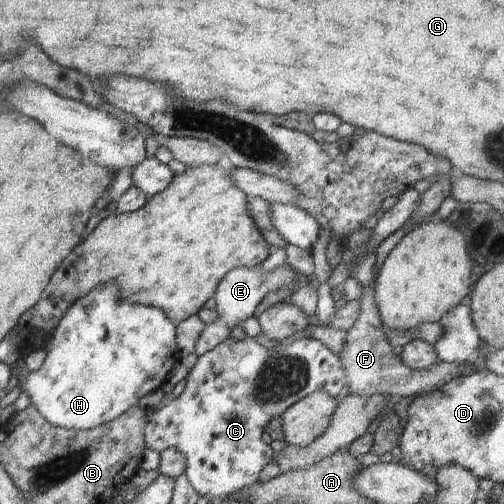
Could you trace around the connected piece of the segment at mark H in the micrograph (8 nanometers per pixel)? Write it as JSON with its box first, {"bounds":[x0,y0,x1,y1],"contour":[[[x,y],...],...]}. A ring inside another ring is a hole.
{"bounds":[13,284,183,430],"contour":[[[98,284],[88,296],[76,300],[70,310],[64,313],[62,320],[58,322],[56,330],[52,332],[48,344],[45,345],[44,350],[46,351],[46,360],[42,364],[39,370],[28,374],[26,372],[26,365],[24,360],[19,359],[13,366],[20,365],[20,374],[18,376],[20,386],[22,391],[30,398],[31,405],[33,405],[42,417],[52,426],[63,427],[64,429],[73,430],[89,430],[97,428],[102,424],[107,424],[113,422],[114,420],[120,419],[120,416],[127,412],[130,408],[137,406],[139,404],[142,396],[158,390],[162,387],[168,380],[170,370],[174,368],[174,364],[178,362],[183,355],[178,350],[177,340],[176,340],[176,324],[160,310],[160,308],[154,308],[153,306],[142,306],[130,304],[129,302],[120,302],[120,288],[114,284]]]}

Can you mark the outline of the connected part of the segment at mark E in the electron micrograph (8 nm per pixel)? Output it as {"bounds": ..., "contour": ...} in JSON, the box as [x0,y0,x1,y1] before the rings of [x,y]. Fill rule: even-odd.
{"bounds":[194,262,297,356],"contour":[[[285,262],[283,266],[278,266],[272,272],[264,272],[260,266],[256,268],[242,267],[234,268],[218,284],[214,293],[216,301],[215,310],[218,312],[218,320],[211,324],[206,324],[204,330],[196,342],[194,352],[196,355],[202,356],[205,352],[210,352],[212,348],[216,348],[218,344],[224,342],[230,336],[230,332],[235,326],[238,326],[243,320],[254,316],[256,307],[268,292],[278,292],[278,290],[297,290],[296,289],[296,270],[292,266],[288,266]]]}

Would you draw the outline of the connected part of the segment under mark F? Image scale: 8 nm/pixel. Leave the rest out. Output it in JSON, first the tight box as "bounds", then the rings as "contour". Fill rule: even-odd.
{"bounds":[337,270,480,398],"contour":[[[374,270],[374,284],[370,288],[364,288],[364,294],[360,298],[360,316],[356,320],[356,324],[346,334],[344,338],[344,350],[337,356],[346,372],[347,391],[349,394],[358,396],[372,396],[372,394],[386,394],[386,396],[410,398],[410,396],[418,396],[423,394],[426,388],[436,388],[450,380],[468,374],[468,372],[480,372],[480,368],[472,368],[469,362],[462,364],[454,364],[454,362],[436,362],[434,366],[428,370],[412,370],[408,368],[400,357],[392,352],[392,346],[386,340],[386,334],[382,330],[381,316],[375,301],[375,282],[378,274]]]}

